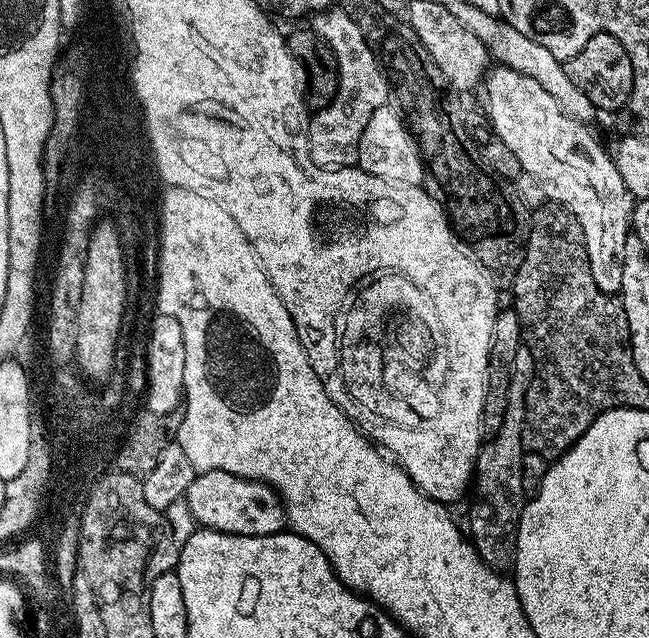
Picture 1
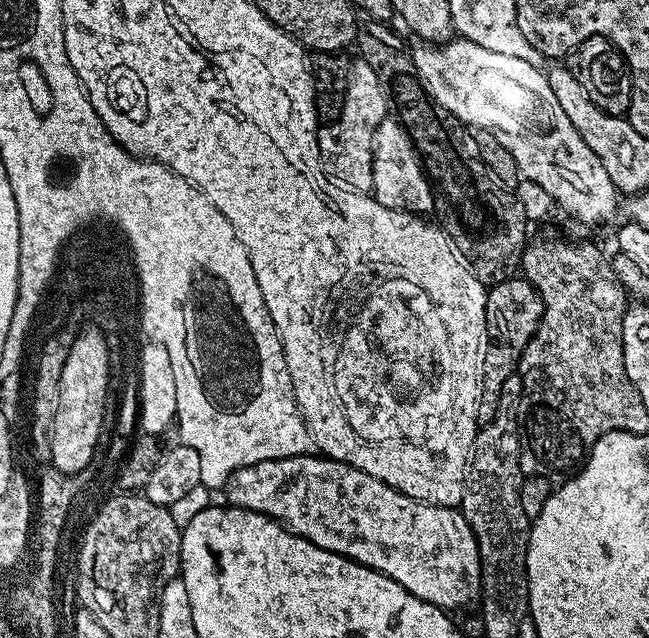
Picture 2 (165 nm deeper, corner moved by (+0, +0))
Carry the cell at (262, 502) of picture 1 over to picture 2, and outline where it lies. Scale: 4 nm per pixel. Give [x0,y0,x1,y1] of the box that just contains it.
[222,454,481,610]

